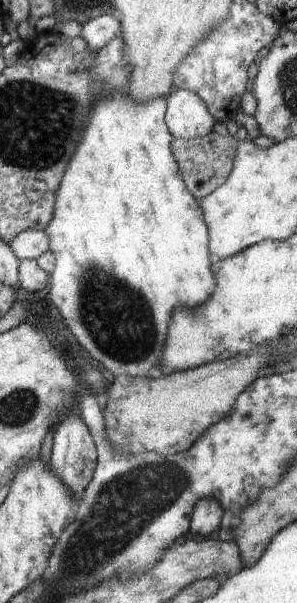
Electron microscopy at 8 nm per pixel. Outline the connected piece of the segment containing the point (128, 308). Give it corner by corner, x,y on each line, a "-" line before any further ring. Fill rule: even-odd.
126,90
116,93
114,97
102,97
92,107
90,118
87,119
85,136
81,138
75,156
68,162
66,173
61,179
56,199
52,221
44,230
49,236
50,251
55,257
55,268
49,275
49,298
55,308
59,310
66,328
70,330
76,342
92,358
109,378
116,376
144,377
151,375
160,366
163,346
167,338
168,324
176,309
195,309
215,292
216,280
211,270
211,256
208,245
208,228
204,221
202,208
197,204
195,197
188,191
183,182
179,165
171,152
172,134
167,128
166,117
167,101
159,97
137,103

